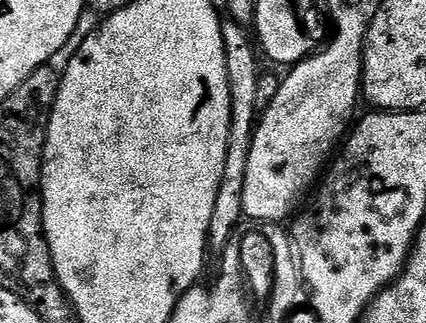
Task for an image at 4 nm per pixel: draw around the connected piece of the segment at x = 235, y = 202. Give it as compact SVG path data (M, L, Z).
M231 19L225 20L222 27L223 45L226 47L227 83L230 84L231 125L223 181L219 187L218 198L215 200L214 214L211 216L208 232L209 246L217 251L228 247L238 221L243 218L242 191L245 187L246 163L249 159L252 136L255 133L255 122L258 117L257 79L260 74L258 51L247 28Z

